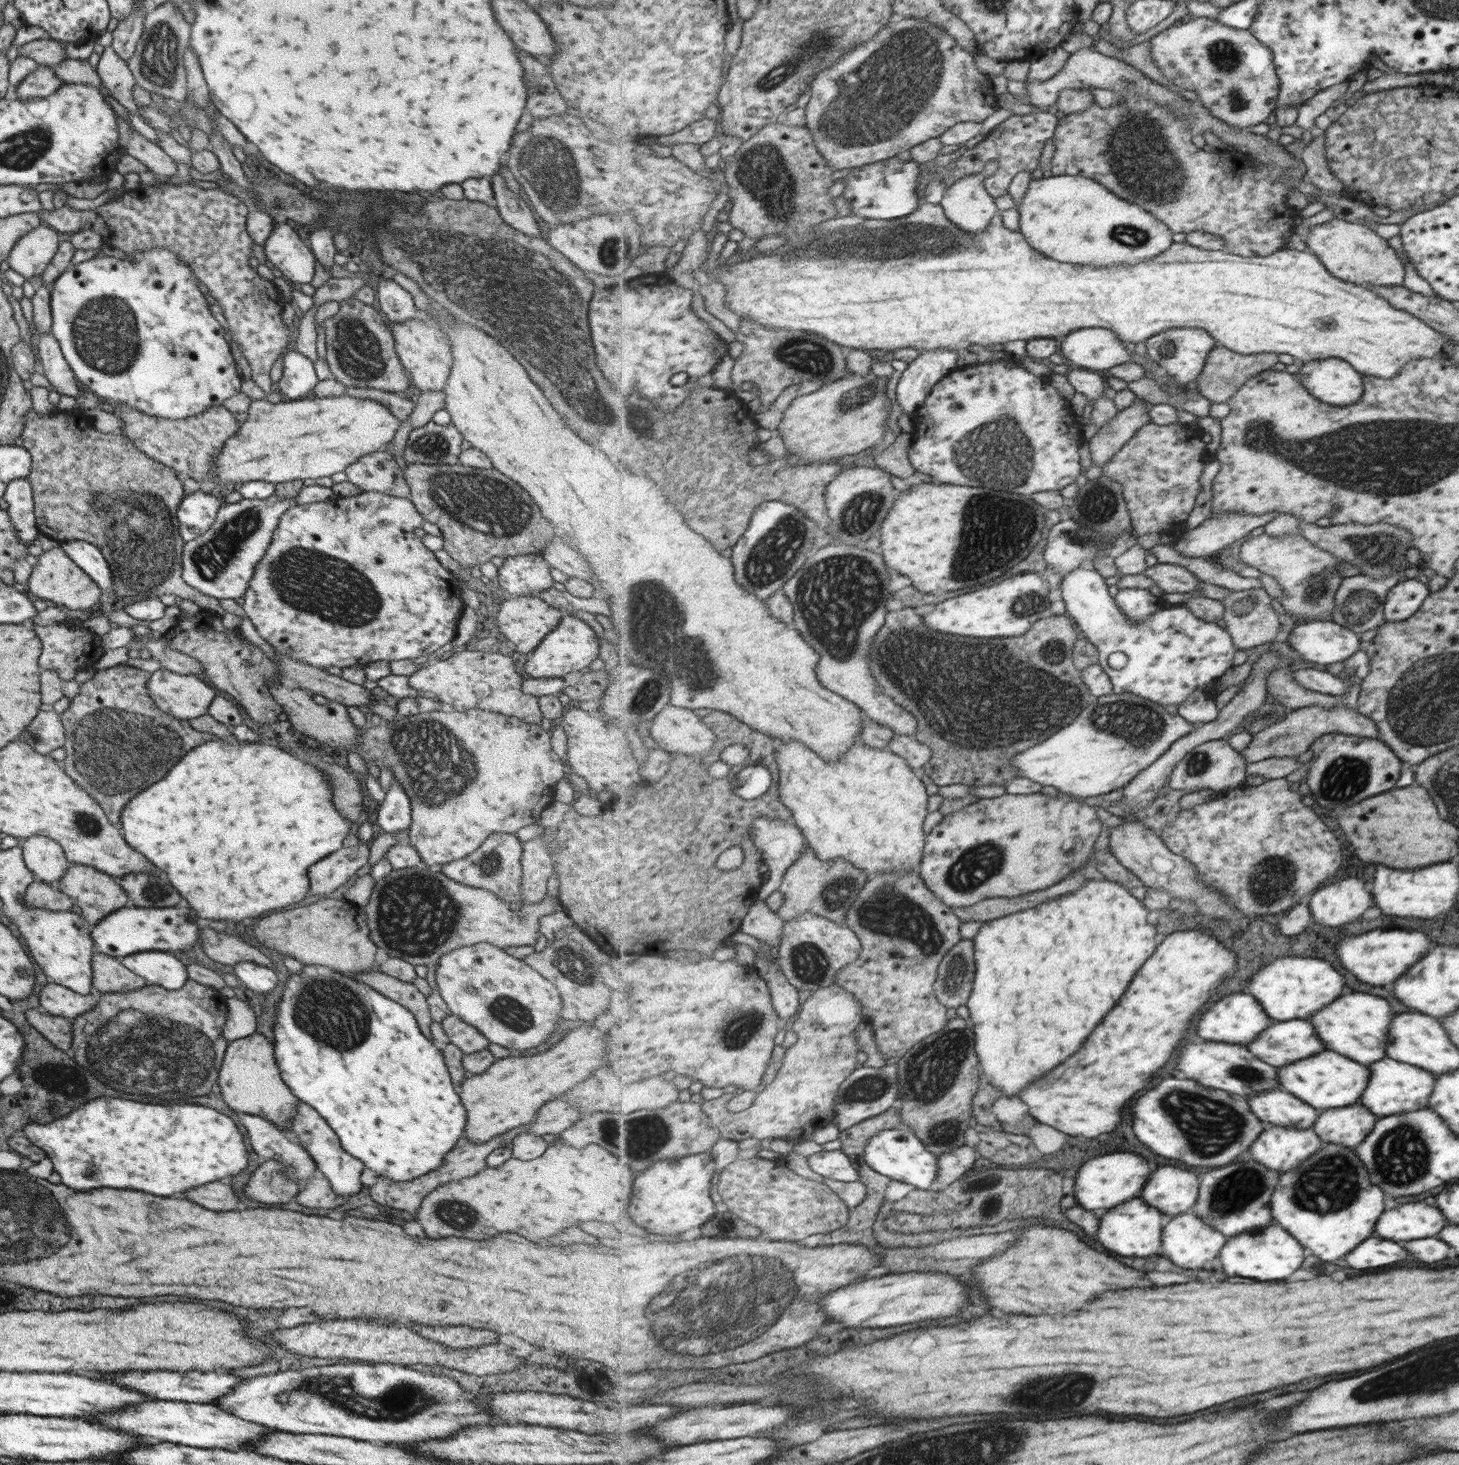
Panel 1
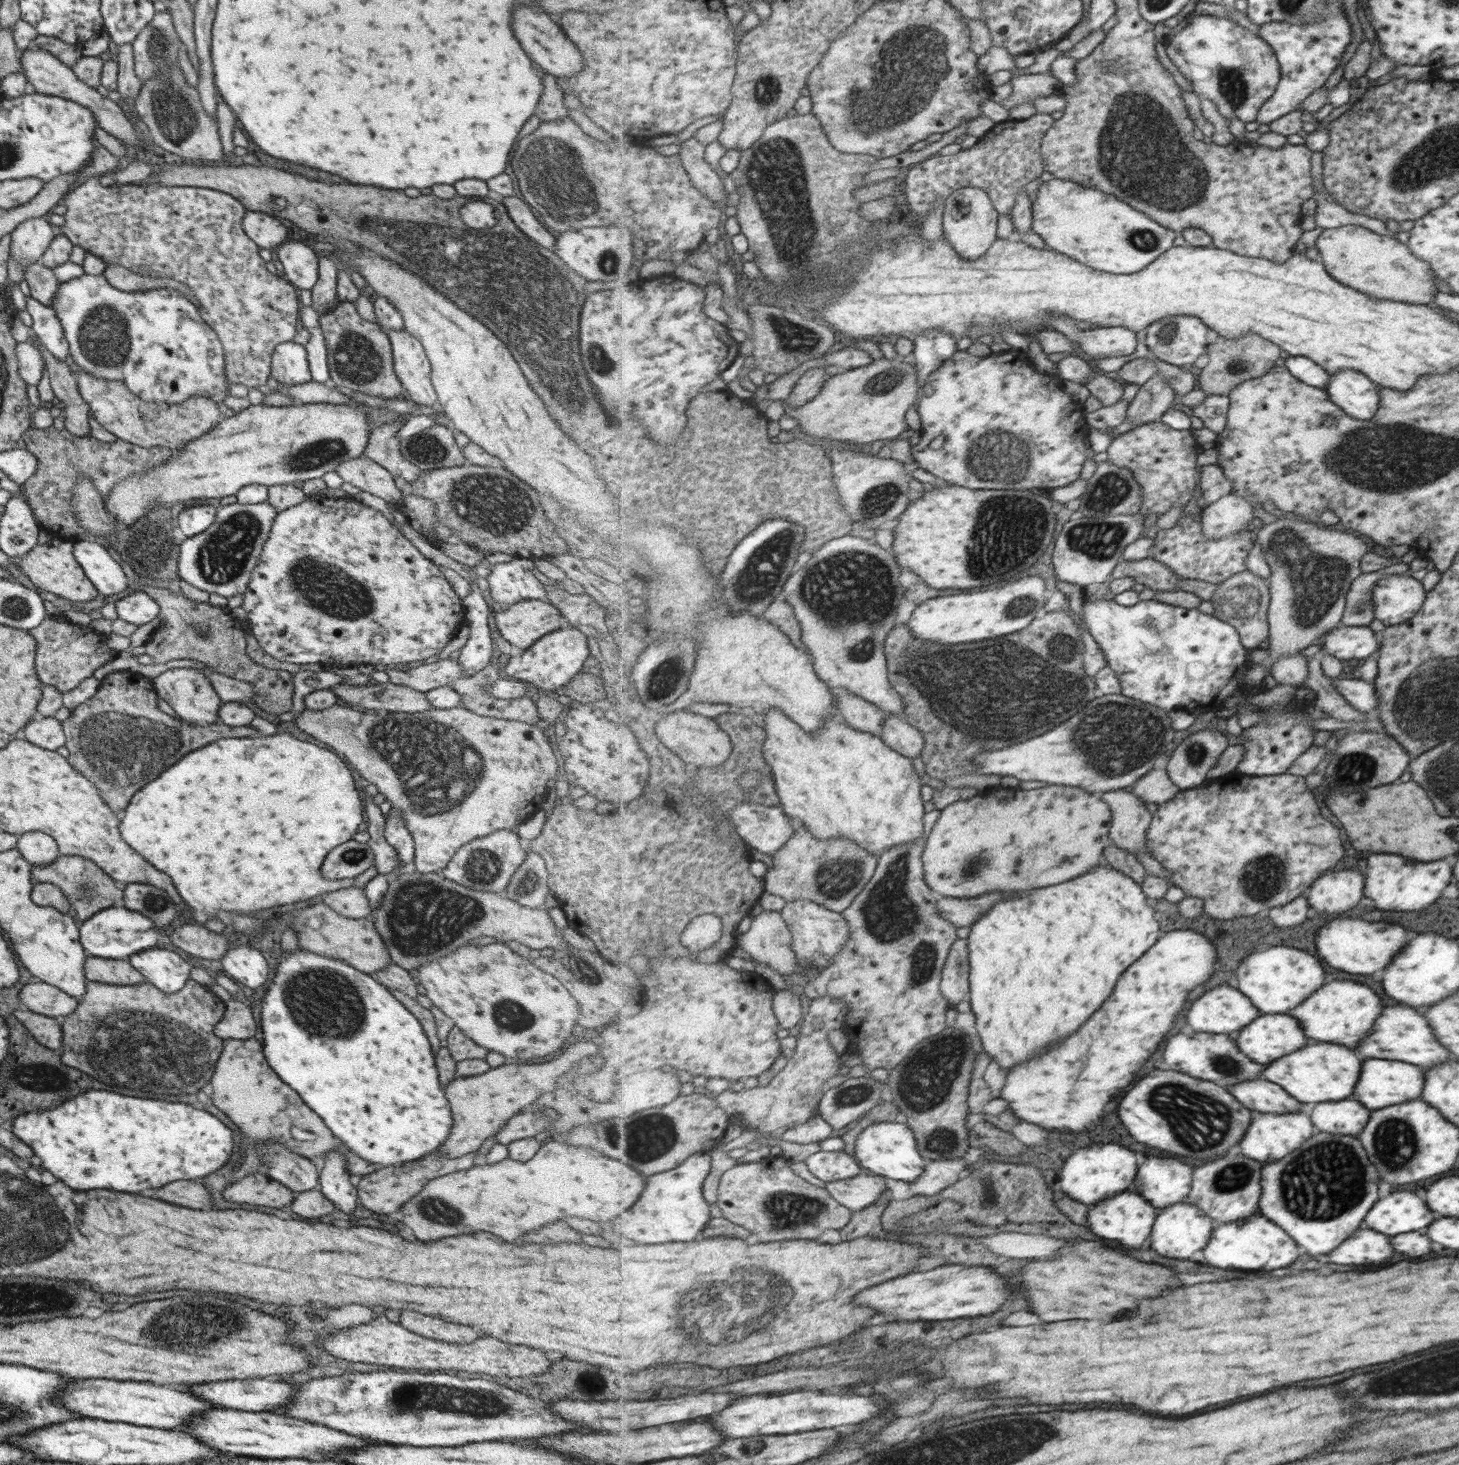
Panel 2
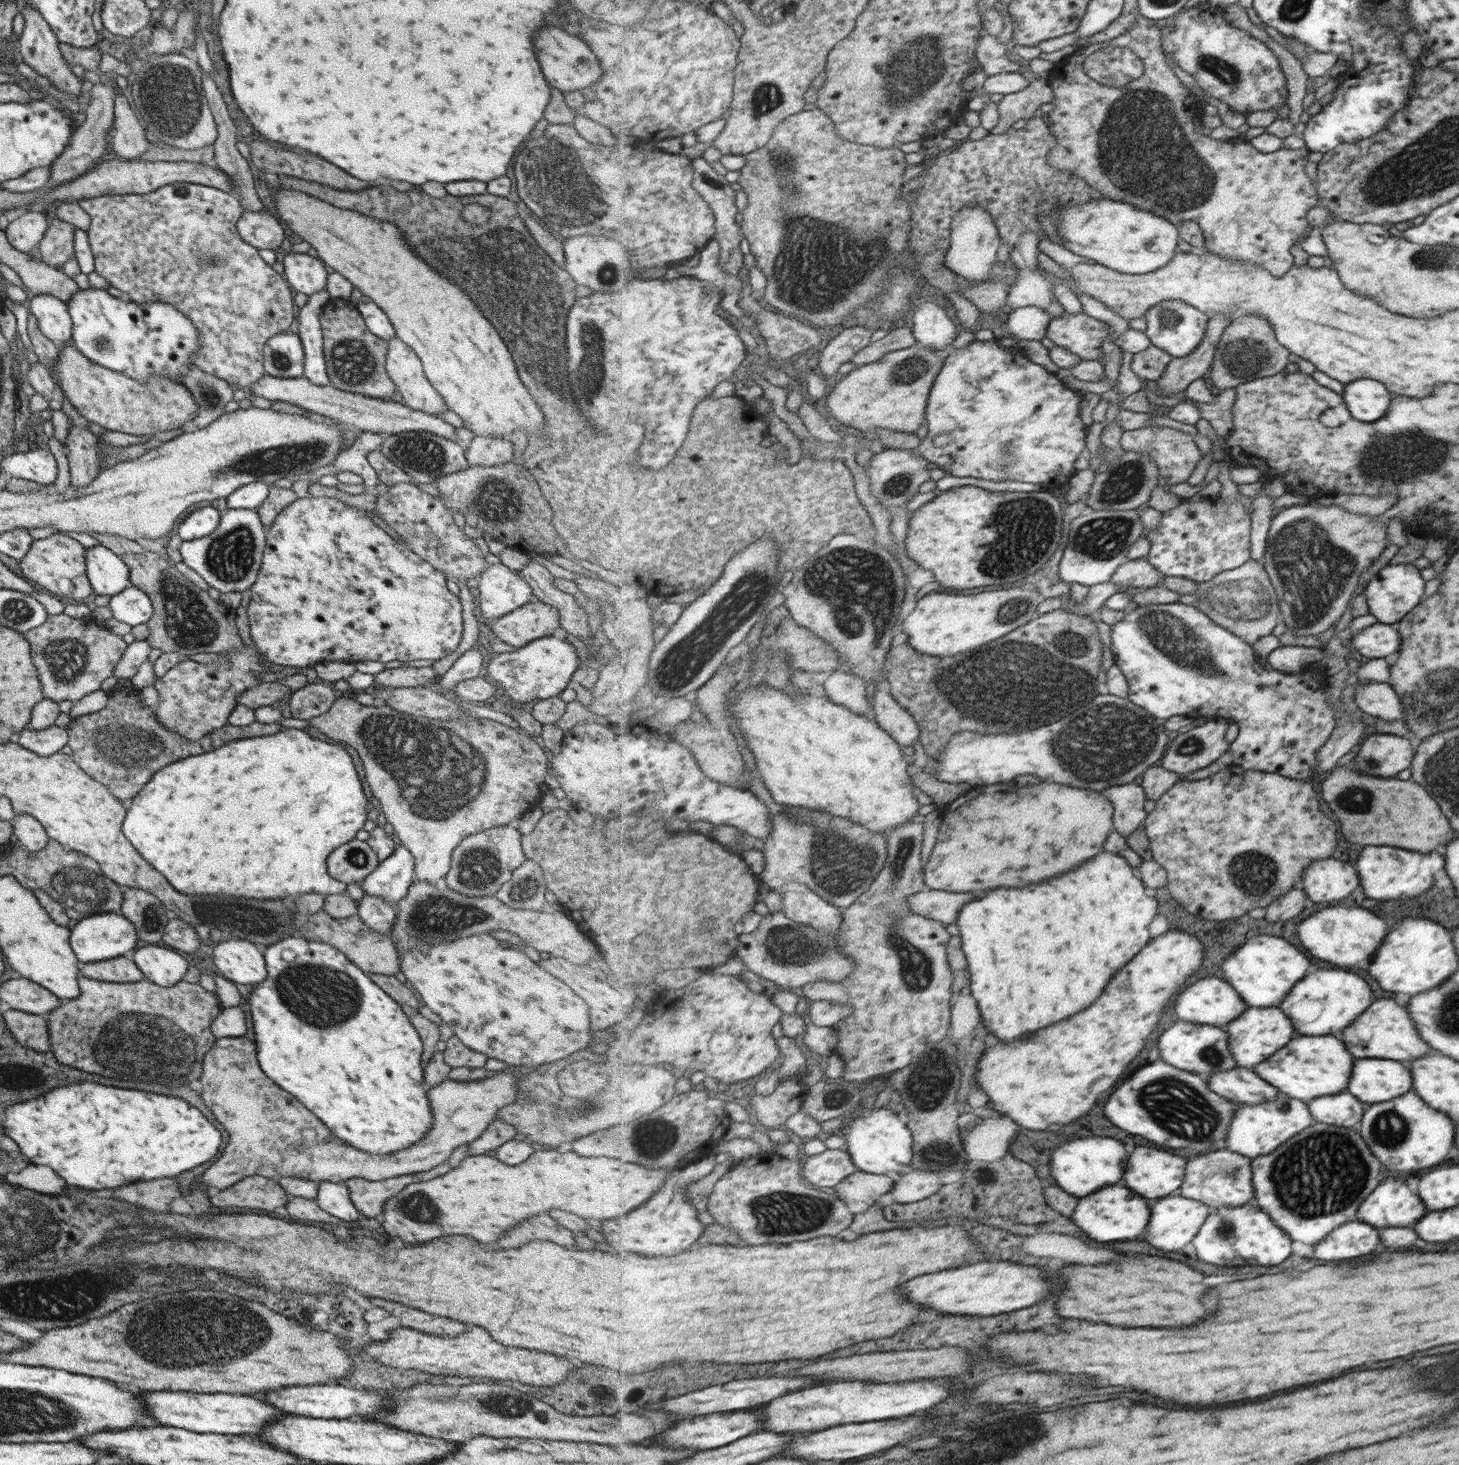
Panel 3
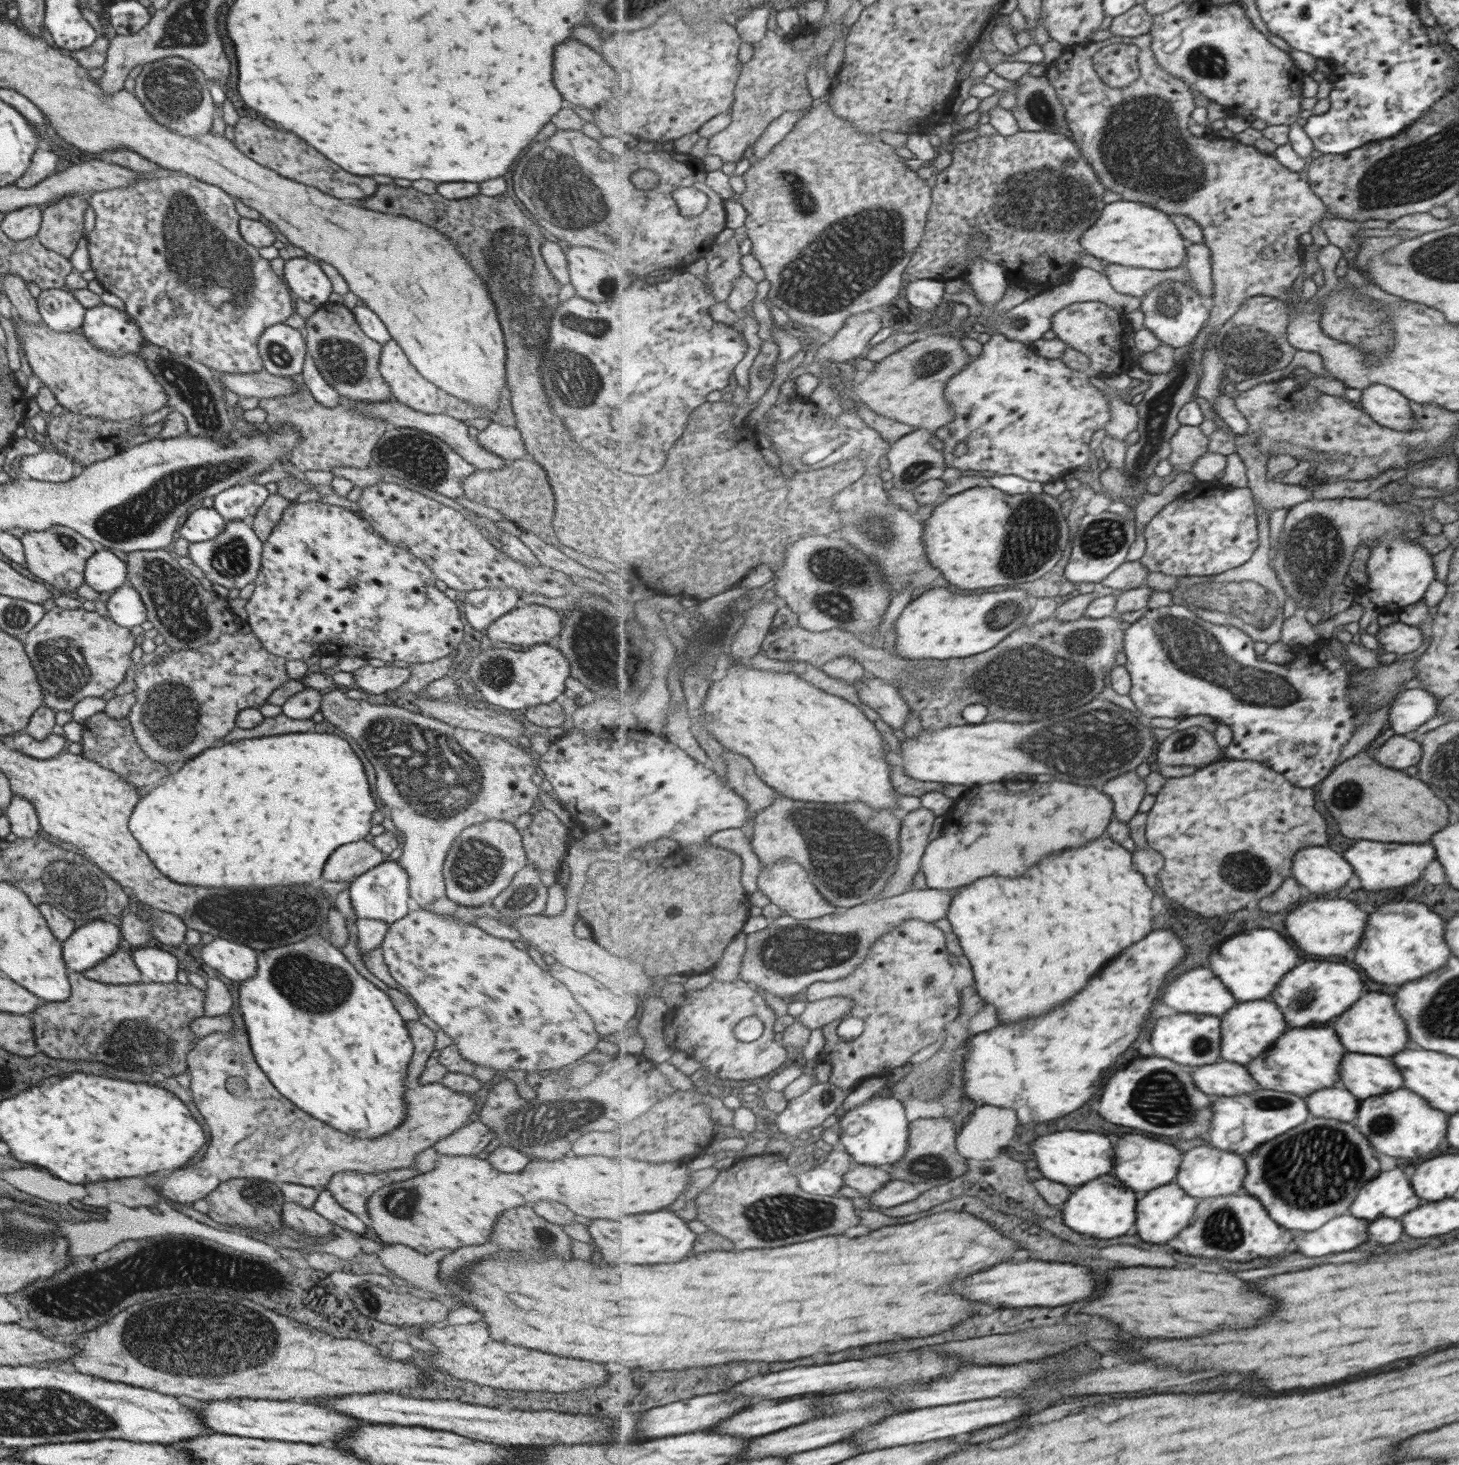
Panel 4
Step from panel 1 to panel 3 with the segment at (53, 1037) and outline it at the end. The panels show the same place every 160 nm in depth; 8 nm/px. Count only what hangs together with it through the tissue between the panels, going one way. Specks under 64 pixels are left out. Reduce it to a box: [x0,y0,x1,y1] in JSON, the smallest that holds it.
[2,1008,50,1052]

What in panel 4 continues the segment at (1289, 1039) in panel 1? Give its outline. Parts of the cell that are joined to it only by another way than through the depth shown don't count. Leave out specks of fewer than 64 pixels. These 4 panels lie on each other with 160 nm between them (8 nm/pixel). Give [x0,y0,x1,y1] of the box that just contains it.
[1222,1000,1285,1064]

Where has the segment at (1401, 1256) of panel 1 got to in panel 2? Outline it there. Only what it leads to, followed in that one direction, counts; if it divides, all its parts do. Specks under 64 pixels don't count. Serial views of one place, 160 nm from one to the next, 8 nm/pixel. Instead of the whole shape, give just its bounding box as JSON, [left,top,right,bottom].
[1331,1230,1393,1264]

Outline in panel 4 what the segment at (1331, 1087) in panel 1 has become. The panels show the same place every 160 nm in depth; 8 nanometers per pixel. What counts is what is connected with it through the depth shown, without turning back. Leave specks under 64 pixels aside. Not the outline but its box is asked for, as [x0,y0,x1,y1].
[1249,1028,1343,1098]

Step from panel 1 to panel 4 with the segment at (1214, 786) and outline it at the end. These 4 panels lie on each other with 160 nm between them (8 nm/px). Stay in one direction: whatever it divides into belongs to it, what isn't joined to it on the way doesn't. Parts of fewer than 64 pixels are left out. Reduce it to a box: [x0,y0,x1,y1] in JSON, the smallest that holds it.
[1157,726,1222,769]

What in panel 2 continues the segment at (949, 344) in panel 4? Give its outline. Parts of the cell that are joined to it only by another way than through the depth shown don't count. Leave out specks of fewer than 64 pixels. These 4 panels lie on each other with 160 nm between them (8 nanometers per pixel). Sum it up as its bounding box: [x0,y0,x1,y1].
[789,353,925,446]

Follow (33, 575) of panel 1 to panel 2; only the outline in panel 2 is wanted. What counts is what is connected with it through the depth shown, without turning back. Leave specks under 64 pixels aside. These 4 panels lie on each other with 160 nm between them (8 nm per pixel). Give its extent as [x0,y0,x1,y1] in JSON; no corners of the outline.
[19,536,99,602]

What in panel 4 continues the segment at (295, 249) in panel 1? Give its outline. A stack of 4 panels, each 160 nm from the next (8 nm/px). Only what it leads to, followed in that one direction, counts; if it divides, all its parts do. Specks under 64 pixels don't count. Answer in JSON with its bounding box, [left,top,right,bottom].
[283,255,332,308]

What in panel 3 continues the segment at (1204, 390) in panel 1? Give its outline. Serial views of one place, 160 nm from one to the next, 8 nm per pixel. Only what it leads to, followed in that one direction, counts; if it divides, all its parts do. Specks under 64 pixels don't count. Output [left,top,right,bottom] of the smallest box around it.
[1210,314,1293,389]

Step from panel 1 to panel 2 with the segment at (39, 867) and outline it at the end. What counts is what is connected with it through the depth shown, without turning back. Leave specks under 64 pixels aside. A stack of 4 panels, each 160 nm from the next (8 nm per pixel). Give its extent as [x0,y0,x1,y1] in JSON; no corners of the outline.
[15,830,59,865]

